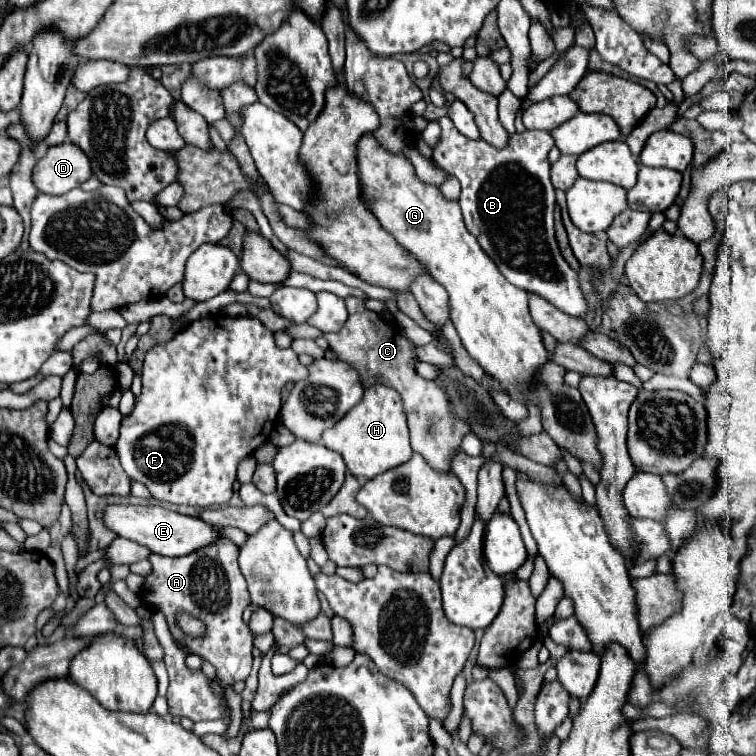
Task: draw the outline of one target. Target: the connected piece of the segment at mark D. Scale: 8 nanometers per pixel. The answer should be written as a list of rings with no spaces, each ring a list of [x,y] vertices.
[[[61,143],[47,149],[33,169],[33,185],[39,193],[63,195],[91,177],[87,155],[73,143]]]

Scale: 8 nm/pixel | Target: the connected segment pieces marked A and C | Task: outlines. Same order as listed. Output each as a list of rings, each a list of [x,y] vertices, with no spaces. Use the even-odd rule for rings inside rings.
[[[221,537],[215,545],[199,549],[187,557],[161,557],[151,555],[153,573],[145,579],[141,599],[151,609],[165,613],[169,629],[175,639],[183,641],[193,653],[205,657],[213,667],[223,687],[244,681],[253,663],[253,633],[243,621],[243,609],[251,603],[245,577],[237,565],[239,547]],[[177,613],[189,613],[205,623],[203,637],[189,637],[177,625]],[[209,635],[209,637],[207,637]],[[237,662],[237,664],[236,664]]]
[[[345,297],[345,305],[349,311],[347,323],[343,325],[341,331],[323,337],[329,341],[329,347],[337,353],[339,359],[357,367],[357,371],[361,373],[363,387],[381,383],[401,393],[407,411],[409,431],[411,431],[411,449],[423,455],[423,459],[435,471],[443,471],[443,473],[451,471],[449,457],[453,457],[453,449],[461,449],[463,437],[471,431],[469,425],[457,421],[457,417],[449,413],[449,399],[435,381],[427,381],[419,373],[415,373],[415,363],[417,363],[415,345],[399,331],[399,327],[393,321],[381,319],[377,313],[369,311],[365,303],[367,299]]]

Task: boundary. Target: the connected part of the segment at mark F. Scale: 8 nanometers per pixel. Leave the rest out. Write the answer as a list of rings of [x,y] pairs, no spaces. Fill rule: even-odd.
[[[211,315],[205,319],[197,319],[193,323],[189,323],[183,331],[179,331],[173,341],[163,343],[163,345],[155,345],[147,355],[145,355],[145,363],[143,363],[143,389],[141,395],[135,401],[135,407],[131,411],[129,417],[123,419],[121,423],[121,435],[119,441],[115,445],[115,451],[121,459],[121,465],[125,469],[125,473],[133,479],[143,483],[151,495],[157,501],[165,501],[165,503],[173,503],[173,505],[191,505],[191,507],[217,507],[217,505],[225,505],[229,503],[231,495],[233,495],[233,483],[235,483],[235,475],[237,475],[237,465],[241,463],[241,459],[249,457],[253,451],[257,451],[271,435],[273,427],[275,427],[275,419],[279,417],[279,409],[281,409],[281,389],[287,381],[299,381],[307,377],[307,367],[299,363],[297,353],[293,349],[281,349],[275,345],[273,333],[269,329],[265,329],[265,325],[261,325],[261,321],[257,321],[257,317],[225,317],[225,315]]]

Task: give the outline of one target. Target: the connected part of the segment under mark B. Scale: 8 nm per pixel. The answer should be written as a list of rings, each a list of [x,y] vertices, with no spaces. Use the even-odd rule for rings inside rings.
[[[441,117],[439,125],[443,133],[441,143],[433,149],[433,159],[461,183],[459,205],[467,231],[479,241],[509,283],[547,299],[571,317],[585,319],[589,307],[579,277],[567,265],[555,241],[555,201],[547,161],[547,153],[555,145],[553,137],[547,131],[523,131],[511,135],[507,149],[495,149],[483,139],[473,141],[461,135],[449,117]]]

